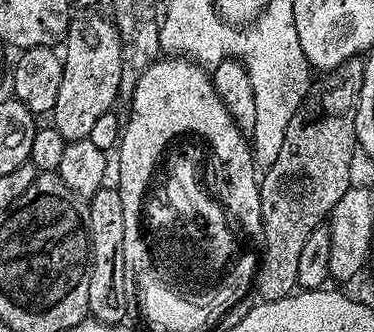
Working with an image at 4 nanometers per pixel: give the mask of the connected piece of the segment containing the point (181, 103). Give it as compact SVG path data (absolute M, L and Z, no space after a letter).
M160 58L139 76L129 104L131 121L122 125L121 143L117 148L117 187L121 194L121 206L125 206L123 217L127 240L135 240L135 212L139 212L139 196L143 196L147 172L151 172L151 160L155 160L155 152L163 148L163 140L167 140L171 132L183 132L183 128L199 128L199 132L207 132L207 136L215 140L215 152L219 152L219 160L227 164L227 180L231 180L231 184L243 184L243 192L239 192L239 196L247 196L247 204L243 204L243 208L261 208L257 172L255 176L257 160L252 145L235 124L229 110L225 110L206 67L186 58Z

